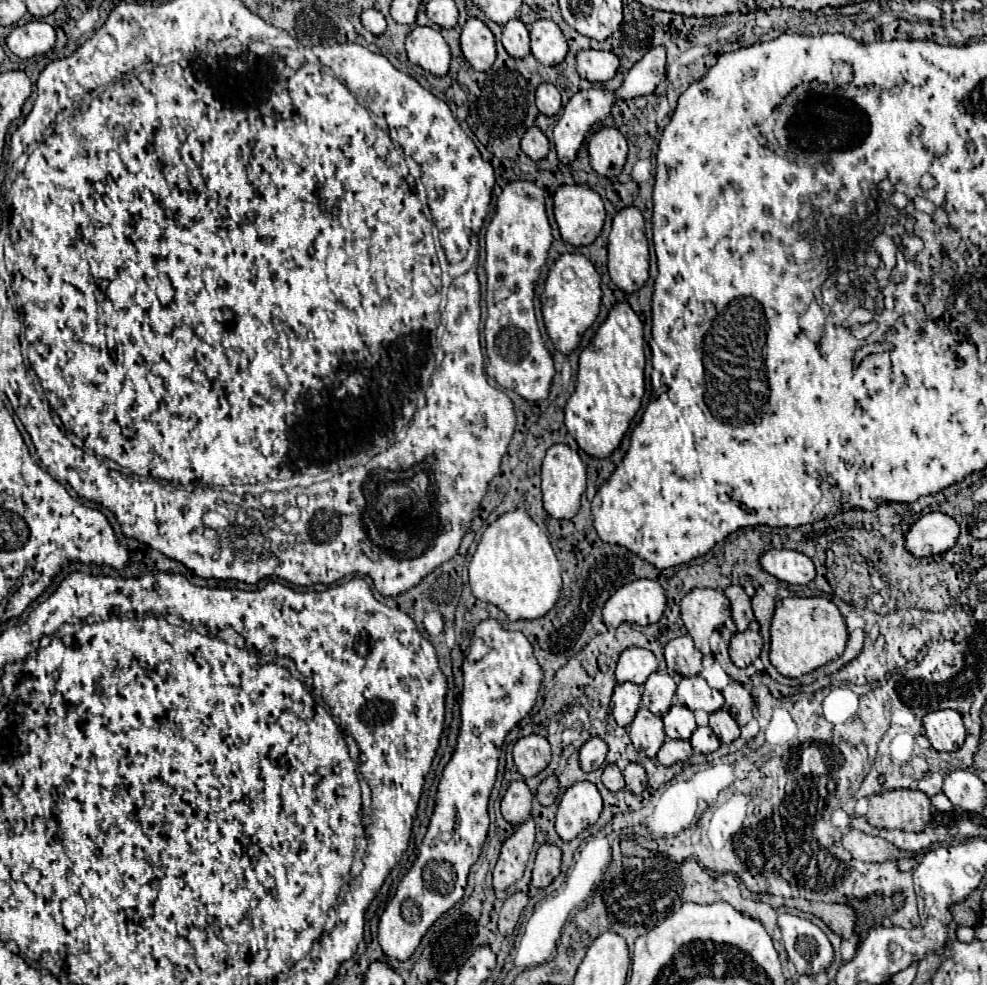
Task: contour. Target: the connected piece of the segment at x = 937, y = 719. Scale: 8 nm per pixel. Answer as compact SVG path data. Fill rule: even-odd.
M934 710L922 718L926 738L934 750L954 752L964 744L966 728L956 710Z

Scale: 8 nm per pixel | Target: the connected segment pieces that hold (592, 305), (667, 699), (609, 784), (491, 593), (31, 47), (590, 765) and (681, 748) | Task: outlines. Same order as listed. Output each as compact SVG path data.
M566 252L550 266L540 302L544 324L556 350L560 350L562 354L570 354L578 346L580 336L592 326L600 312L600 298L600 274L584 254Z
M654 672L646 682L644 682L644 694L642 694L642 704L658 714L664 716L668 712L668 708L674 702L674 692L676 692L676 684L668 674L660 674Z
M606 764L604 766L604 774L602 774L602 782L608 790L624 790L626 782L624 776L620 772L620 768L616 764Z
M522 508L498 516L482 534L468 566L472 594L496 604L510 620L544 616L558 600L562 588L560 564L546 532Z
M40 20L28 22L26 26L16 26L6 38L6 46L18 58L32 58L44 54L54 46L54 42L56 42L54 28Z
M592 736L580 748L580 766L584 772L592 772L604 764L608 752L608 744L600 736Z
M666 738L662 748L658 750L656 758L662 766L672 766L674 762L690 758L690 754L692 754L690 740L670 740L670 738Z

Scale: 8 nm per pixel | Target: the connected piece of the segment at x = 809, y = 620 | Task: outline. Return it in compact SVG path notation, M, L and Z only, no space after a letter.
M790 596L776 602L776 610L770 624L770 662L780 674L796 678L812 672L814 668L840 656L840 652L844 652L846 640L848 630L844 616L828 598Z

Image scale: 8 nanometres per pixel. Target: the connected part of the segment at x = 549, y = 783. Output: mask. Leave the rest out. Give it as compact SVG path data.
M546 776L546 778L542 780L538 792L536 792L536 798L538 798L540 804L548 806L548 804L552 804L552 802L556 800L558 790L560 790L560 788L558 788L558 780L556 780L556 776Z

